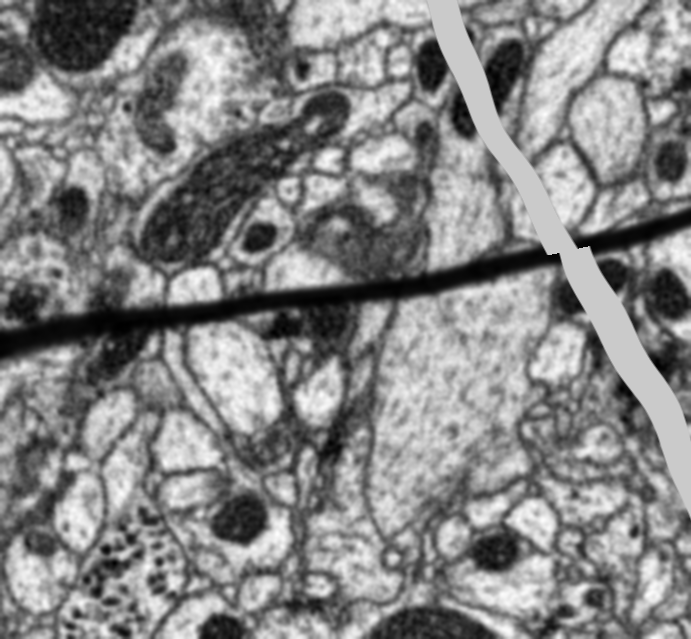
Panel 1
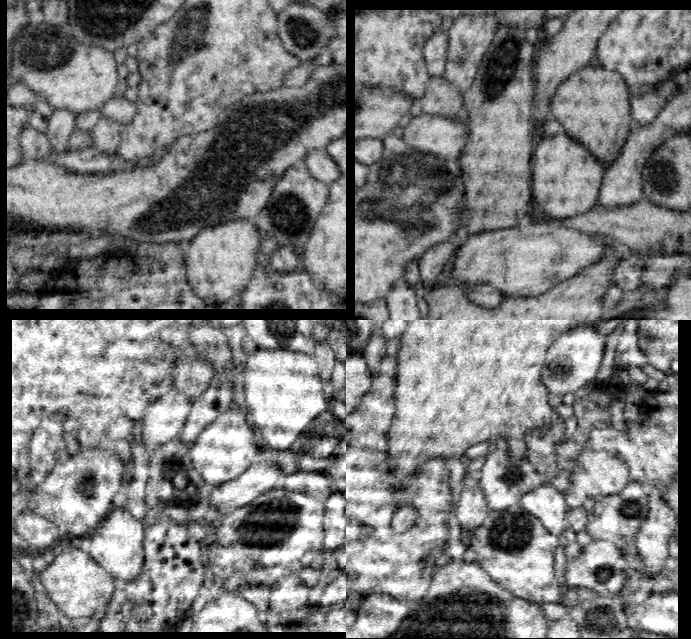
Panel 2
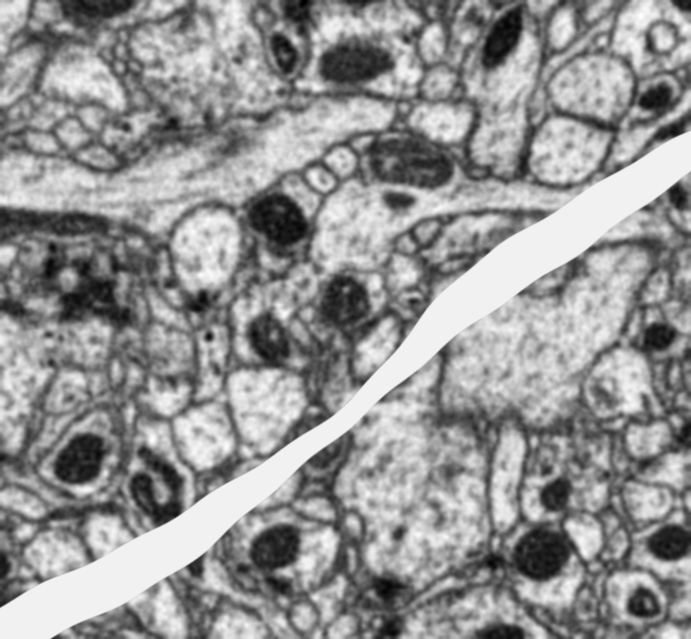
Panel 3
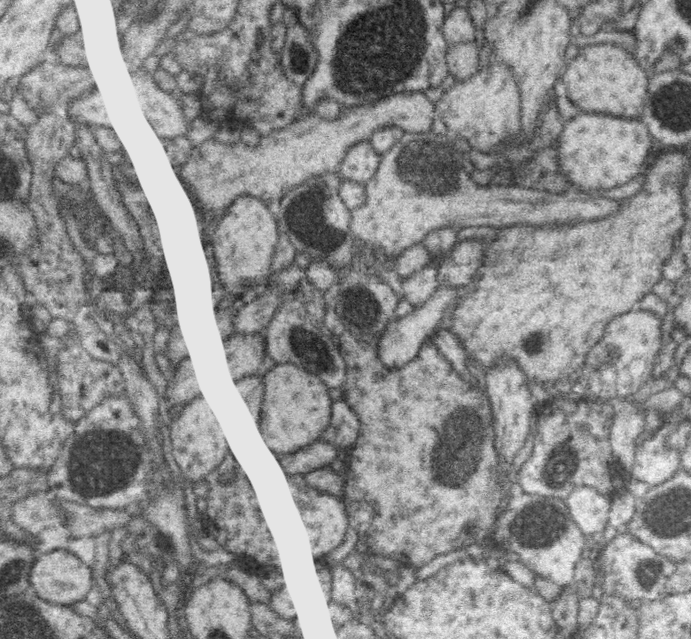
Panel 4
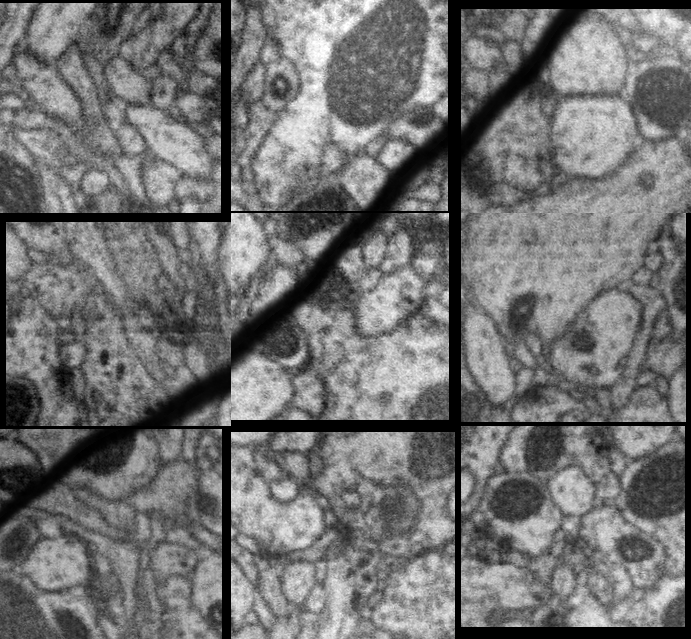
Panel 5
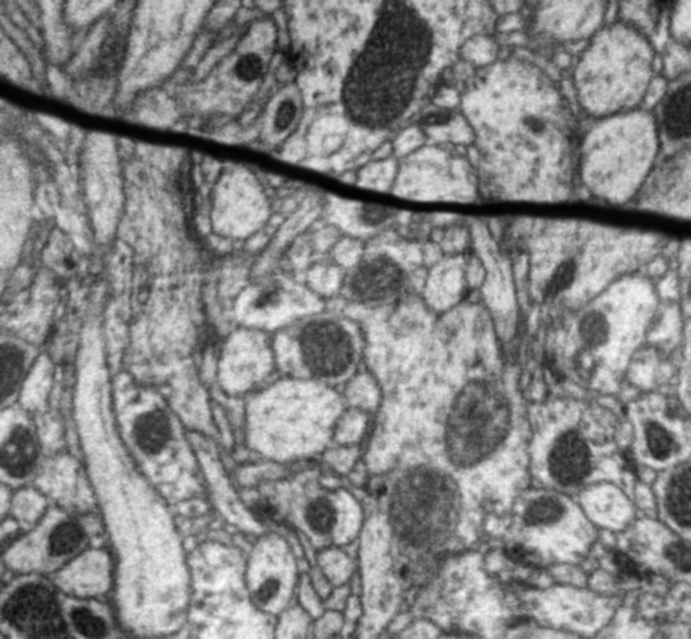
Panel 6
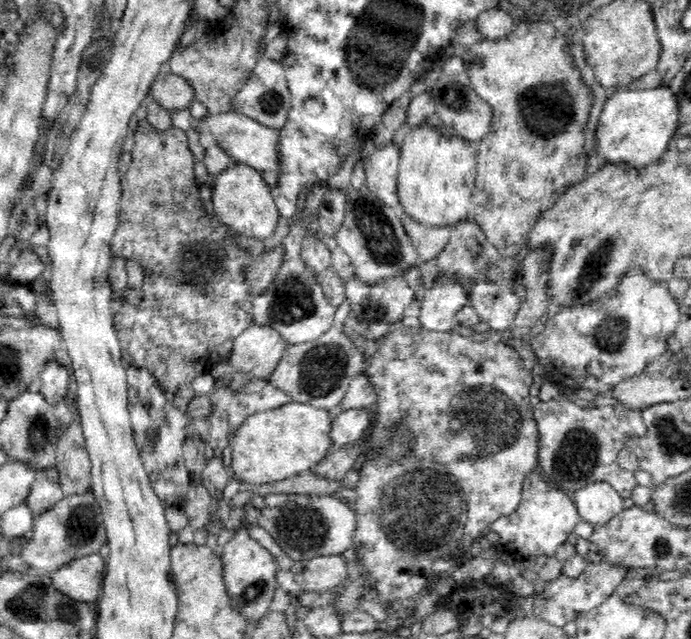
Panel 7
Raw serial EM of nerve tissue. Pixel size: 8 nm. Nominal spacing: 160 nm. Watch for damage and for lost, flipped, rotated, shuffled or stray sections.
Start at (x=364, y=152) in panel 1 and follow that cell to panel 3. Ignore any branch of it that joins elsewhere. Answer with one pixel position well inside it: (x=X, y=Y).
(x=446, y=122)

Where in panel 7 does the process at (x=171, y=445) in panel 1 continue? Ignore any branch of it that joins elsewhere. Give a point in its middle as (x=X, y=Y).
(x=258, y=351)

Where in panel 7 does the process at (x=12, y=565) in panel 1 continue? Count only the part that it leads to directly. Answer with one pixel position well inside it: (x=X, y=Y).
(x=83, y=580)

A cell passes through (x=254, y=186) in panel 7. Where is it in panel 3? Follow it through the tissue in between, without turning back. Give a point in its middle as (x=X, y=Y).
(x=207, y=247)

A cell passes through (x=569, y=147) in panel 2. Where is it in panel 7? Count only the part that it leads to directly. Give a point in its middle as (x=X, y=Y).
(x=637, y=124)

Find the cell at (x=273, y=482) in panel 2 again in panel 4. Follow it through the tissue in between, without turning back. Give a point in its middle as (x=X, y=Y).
(x=319, y=455)

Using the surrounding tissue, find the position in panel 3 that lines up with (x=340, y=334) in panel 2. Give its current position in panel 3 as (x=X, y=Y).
(x=319, y=331)

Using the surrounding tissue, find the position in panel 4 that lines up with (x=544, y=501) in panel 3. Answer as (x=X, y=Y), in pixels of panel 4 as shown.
(x=539, y=481)

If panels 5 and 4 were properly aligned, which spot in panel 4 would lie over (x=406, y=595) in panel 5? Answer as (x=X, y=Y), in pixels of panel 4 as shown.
(x=433, y=598)

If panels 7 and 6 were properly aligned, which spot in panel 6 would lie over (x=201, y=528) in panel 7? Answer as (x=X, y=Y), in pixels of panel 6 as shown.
(x=227, y=512)

